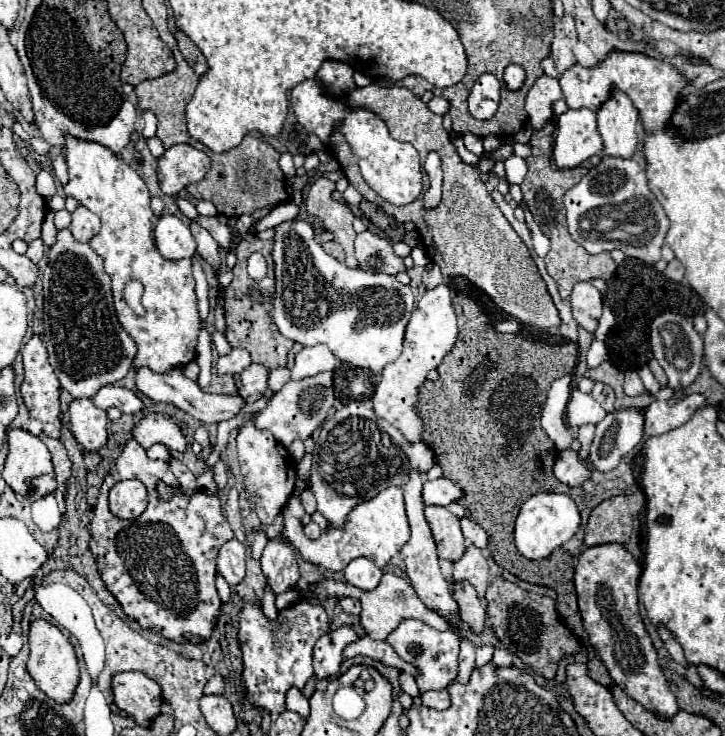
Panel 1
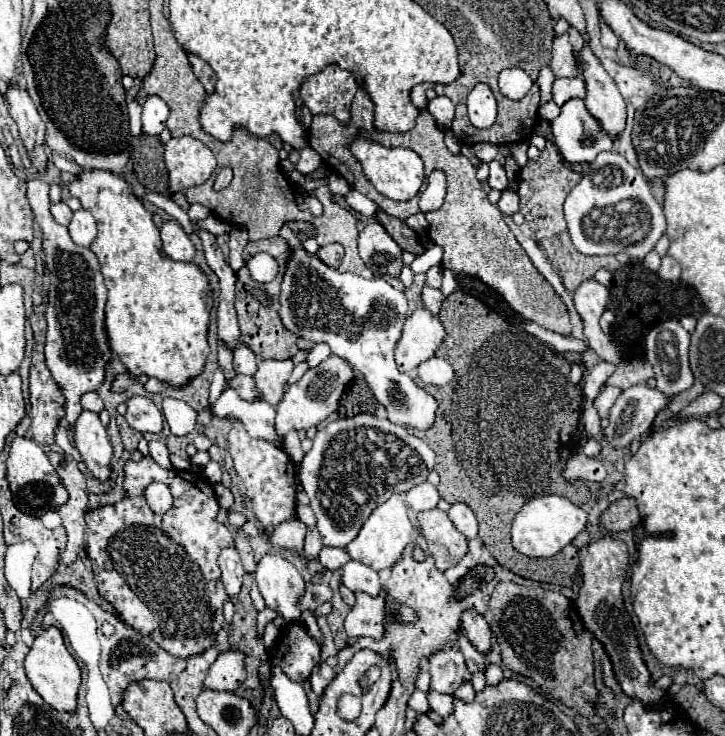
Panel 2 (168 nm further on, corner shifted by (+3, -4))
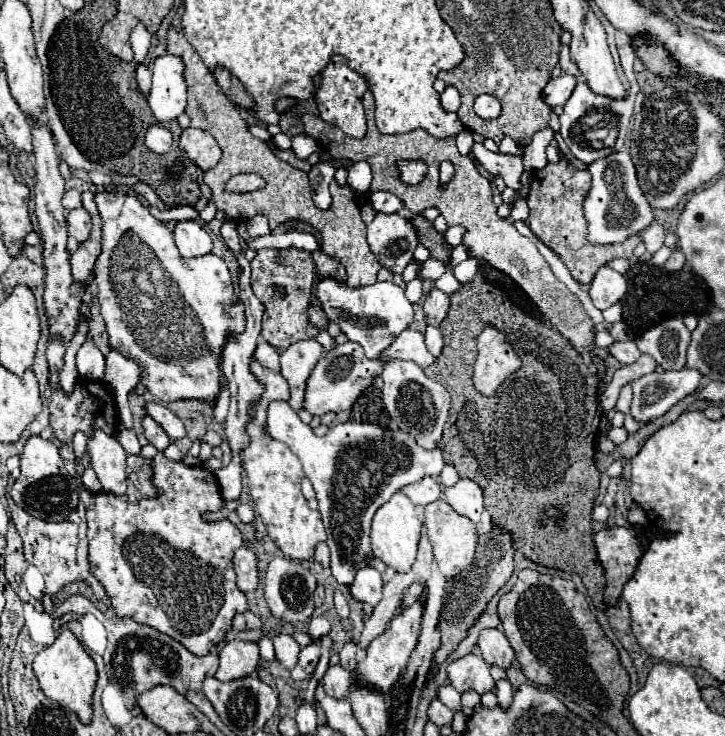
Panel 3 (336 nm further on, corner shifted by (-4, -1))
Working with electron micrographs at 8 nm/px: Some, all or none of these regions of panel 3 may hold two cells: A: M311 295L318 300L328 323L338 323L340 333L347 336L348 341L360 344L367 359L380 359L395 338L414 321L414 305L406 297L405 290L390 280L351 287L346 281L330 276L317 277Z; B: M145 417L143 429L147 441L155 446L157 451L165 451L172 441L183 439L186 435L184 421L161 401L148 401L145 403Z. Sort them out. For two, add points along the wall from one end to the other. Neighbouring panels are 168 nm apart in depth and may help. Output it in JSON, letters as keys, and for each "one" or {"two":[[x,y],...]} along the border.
{"A":"one","B":{"two":[[146,415],[162,429],[171,441]]}}

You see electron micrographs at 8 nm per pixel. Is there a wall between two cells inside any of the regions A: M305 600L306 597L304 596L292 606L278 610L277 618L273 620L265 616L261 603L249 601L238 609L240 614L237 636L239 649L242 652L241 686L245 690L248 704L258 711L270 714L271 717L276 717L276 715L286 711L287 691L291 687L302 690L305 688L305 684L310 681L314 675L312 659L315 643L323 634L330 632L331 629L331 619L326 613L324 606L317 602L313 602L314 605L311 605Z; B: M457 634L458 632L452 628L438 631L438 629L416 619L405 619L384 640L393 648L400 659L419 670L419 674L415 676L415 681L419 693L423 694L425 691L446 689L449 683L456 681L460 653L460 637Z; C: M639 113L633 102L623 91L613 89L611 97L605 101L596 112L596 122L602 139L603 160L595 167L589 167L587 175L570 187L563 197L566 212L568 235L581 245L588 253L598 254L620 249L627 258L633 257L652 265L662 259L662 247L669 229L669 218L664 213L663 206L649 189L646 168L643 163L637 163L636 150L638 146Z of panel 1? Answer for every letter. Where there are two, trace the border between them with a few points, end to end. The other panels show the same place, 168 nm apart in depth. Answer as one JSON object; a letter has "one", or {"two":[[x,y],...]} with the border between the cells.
{"A":"one","B":"one","C":{"two":[[604,156],[620,157],[635,157]]}}

